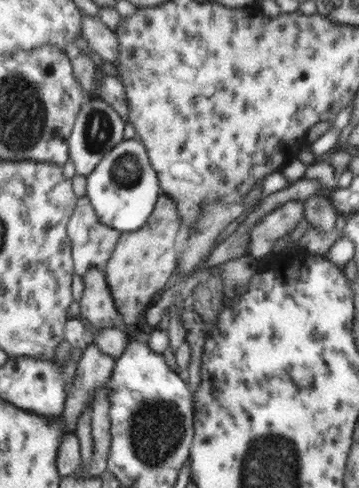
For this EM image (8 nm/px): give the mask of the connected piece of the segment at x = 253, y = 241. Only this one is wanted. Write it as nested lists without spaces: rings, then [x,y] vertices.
[[[296,199],[276,205],[271,212],[262,216],[246,231],[246,255],[259,260],[268,254],[286,234],[304,218],[302,202]]]

